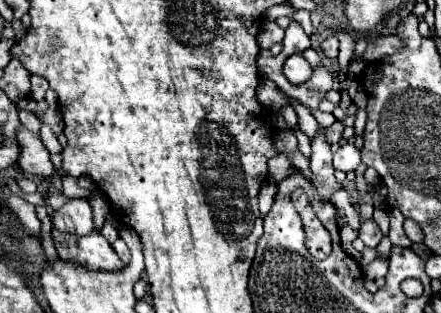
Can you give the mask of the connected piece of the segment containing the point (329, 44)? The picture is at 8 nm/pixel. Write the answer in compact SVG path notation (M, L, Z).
M327 36L323 42L321 42L321 52L327 56L327 58L337 58L337 50L339 50L339 40L335 36Z

